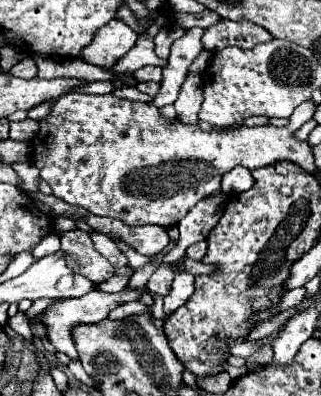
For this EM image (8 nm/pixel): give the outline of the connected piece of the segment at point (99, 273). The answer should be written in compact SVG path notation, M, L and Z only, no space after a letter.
M67 231L61 237L61 251L67 257L67 267L73 273L87 277L91 283L99 285L115 275L115 267L95 251L95 245L85 231Z

